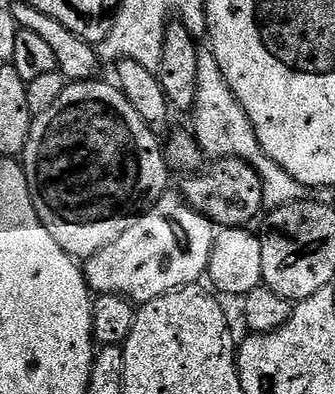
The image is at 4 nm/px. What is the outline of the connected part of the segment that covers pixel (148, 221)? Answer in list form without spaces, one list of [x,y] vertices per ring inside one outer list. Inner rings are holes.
[[[166,193],[147,214],[136,219],[131,229],[127,229],[127,233],[119,237],[119,241],[111,241],[111,245],[107,245],[90,259],[84,260],[85,280],[89,282],[90,292],[97,295],[123,295],[134,305],[150,303],[167,293],[180,291],[182,287],[200,284],[200,279],[206,278],[209,269],[214,240],[215,225],[207,216],[200,215],[185,200],[184,195]]]

